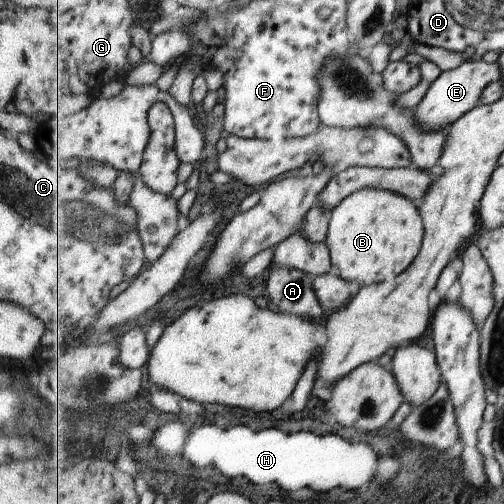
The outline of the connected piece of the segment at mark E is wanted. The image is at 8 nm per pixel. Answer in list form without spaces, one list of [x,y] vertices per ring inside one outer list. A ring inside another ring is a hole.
[[[465,62],[459,68],[451,71],[443,71],[441,76],[432,83],[431,89],[427,92],[425,100],[414,109],[415,120],[425,132],[448,132],[459,120],[466,116],[471,110],[479,106],[479,100],[486,91],[489,84],[500,80],[502,69],[497,62]]]

